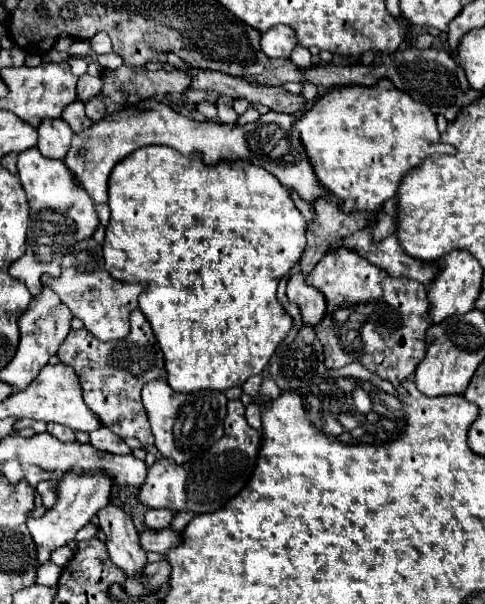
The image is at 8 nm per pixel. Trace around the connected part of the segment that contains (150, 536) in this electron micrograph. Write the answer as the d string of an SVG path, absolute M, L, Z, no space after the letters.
M170 526L162 528L162 530L146 530L146 532L140 534L140 544L142 544L144 550L164 554L170 548L182 544L182 532L172 530Z

